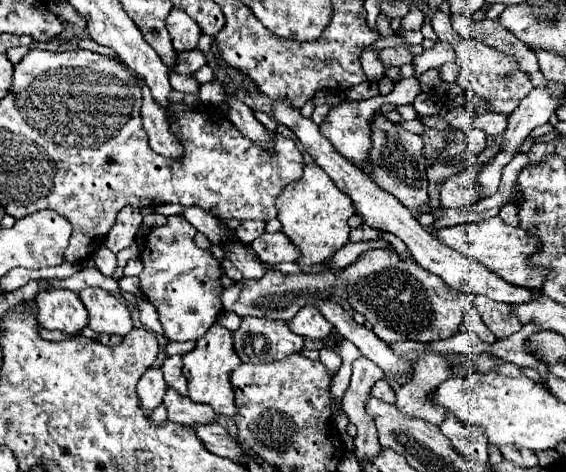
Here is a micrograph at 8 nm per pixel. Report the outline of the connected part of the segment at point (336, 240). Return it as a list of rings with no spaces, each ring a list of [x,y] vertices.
[[[316,163],[306,165],[302,179],[298,183],[290,183],[278,195],[276,207],[278,221],[282,223],[282,233],[288,235],[288,239],[300,249],[300,257],[296,261],[298,265],[318,265],[348,245],[350,227],[346,221],[354,215],[354,203]]]

